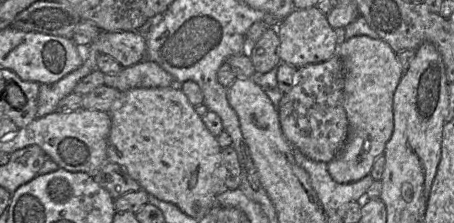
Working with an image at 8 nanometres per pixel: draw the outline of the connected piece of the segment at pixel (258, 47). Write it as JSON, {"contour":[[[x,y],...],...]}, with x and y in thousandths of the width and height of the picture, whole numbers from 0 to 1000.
{"contour":[[[608,112],[590,121],[564,188],[553,233],[553,274],[568,336],[593,323],[619,283]]]}

